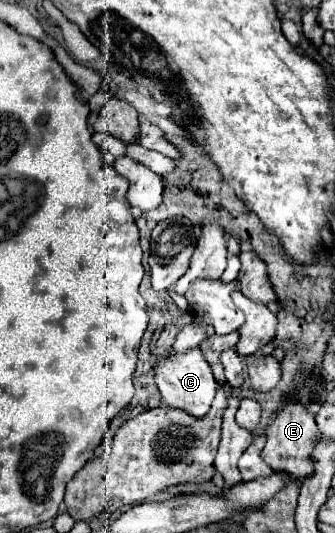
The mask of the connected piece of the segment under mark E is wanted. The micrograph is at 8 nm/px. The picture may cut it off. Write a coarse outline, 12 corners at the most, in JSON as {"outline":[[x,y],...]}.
{"outline":[[289,402],[265,430],[261,456],[295,478],[313,474],[315,414]]}

